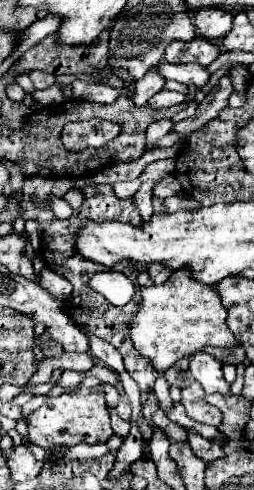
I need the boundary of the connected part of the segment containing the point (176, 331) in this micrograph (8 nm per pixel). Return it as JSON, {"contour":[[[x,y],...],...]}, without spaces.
{"contour":[[[173,273],[165,283],[161,285],[151,285],[151,287],[141,287],[141,305],[139,311],[135,313],[135,317],[129,323],[129,331],[131,331],[131,341],[135,345],[135,349],[139,353],[143,353],[145,359],[151,361],[151,365],[157,371],[157,381],[153,385],[153,391],[157,393],[159,399],[159,409],[167,415],[169,409],[173,409],[173,401],[169,397],[169,387],[165,381],[165,371],[169,367],[175,365],[177,359],[185,357],[187,353],[195,353],[201,351],[205,347],[235,347],[237,341],[233,337],[233,333],[227,327],[227,313],[219,301],[219,293],[213,287],[207,285],[199,285],[197,281],[191,281],[191,277],[187,277],[187,273]]]}

